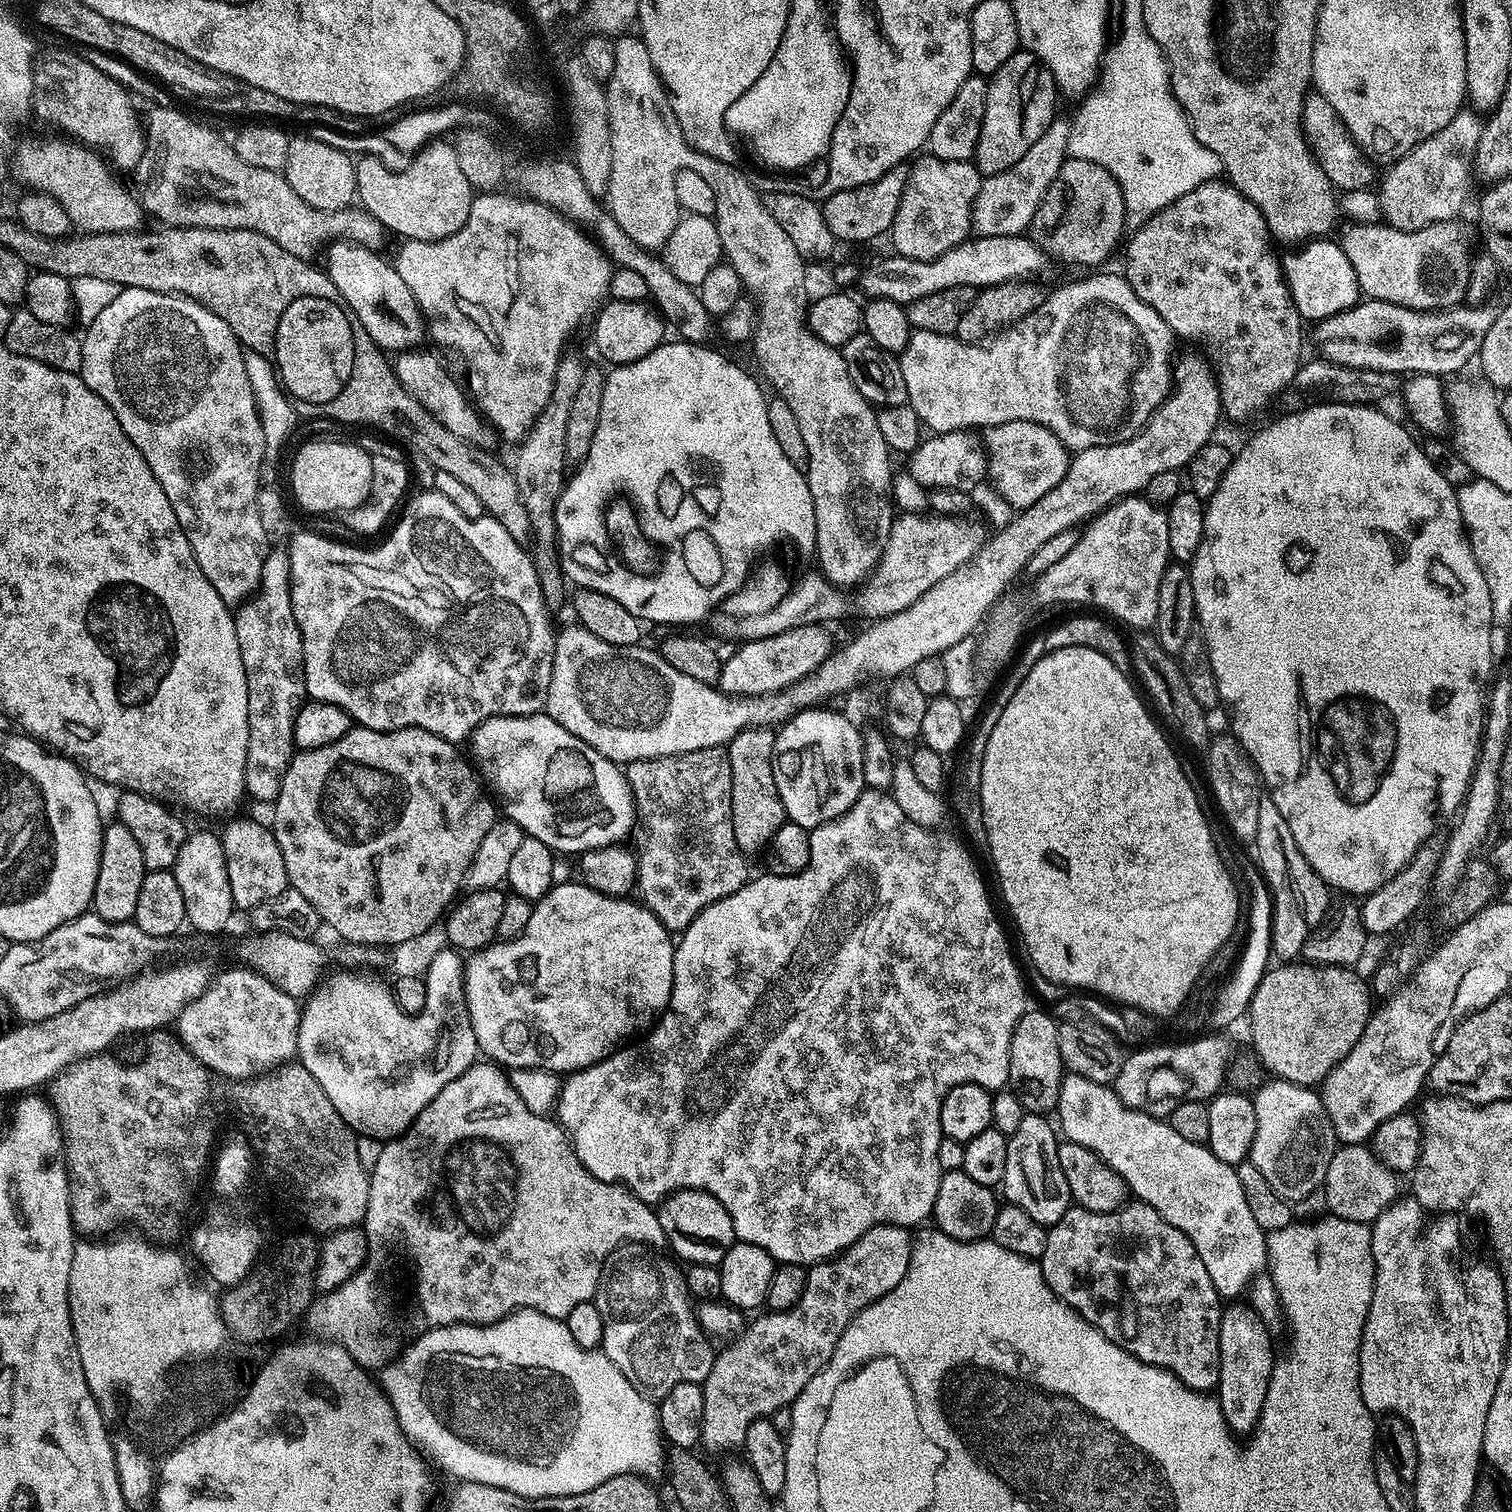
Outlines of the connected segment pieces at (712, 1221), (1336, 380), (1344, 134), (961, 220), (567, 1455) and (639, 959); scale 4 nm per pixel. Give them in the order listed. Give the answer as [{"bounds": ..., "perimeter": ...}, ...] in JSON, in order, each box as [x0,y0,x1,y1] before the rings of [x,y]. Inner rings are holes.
[{"bounds":[658,1188,737,1266],"perimeter":[[[680,1188],[660,1201],[658,1215],[667,1247],[672,1247],[677,1252],[675,1255],[688,1264],[718,1266],[730,1250],[730,1246],[737,1243],[734,1222],[730,1222],[726,1206],[722,1206],[722,1202],[718,1202],[718,1198],[714,1198],[709,1192],[697,1188]]]},{"bounds":[1278,358,1398,414],"perimeter":[[[1315,358],[1309,362],[1301,363],[1296,377],[1291,384],[1280,393],[1278,397],[1279,411],[1287,414],[1301,412],[1319,404],[1366,404],[1375,405],[1376,400],[1388,396],[1392,391],[1397,391],[1398,376],[1394,372],[1379,372],[1378,370],[1362,370],[1341,364],[1331,364],[1329,360]]]},{"bounds":[1300,90,1372,193],"perimeter":[[[1315,90],[1309,91],[1304,97],[1304,105],[1300,114],[1300,126],[1304,129],[1304,141],[1312,150],[1312,155],[1320,161],[1326,178],[1330,178],[1333,188],[1341,193],[1353,192],[1359,188],[1368,188],[1372,180],[1372,168],[1367,156],[1352,140],[1342,118],[1326,102],[1326,98]]]},{"bounds":[890,154,981,260],"perimeter":[[[931,154],[921,155],[909,167],[906,190],[902,190],[902,202],[898,202],[898,214],[894,214],[890,229],[895,255],[911,260],[933,260],[969,239],[973,231],[972,206],[981,179],[972,160],[943,160]]]},{"bounds":[378,1308,666,1498],"perimeter":[[[521,1308],[496,1324],[448,1324],[445,1328],[429,1328],[422,1334],[416,1341],[413,1339],[392,1363],[383,1368],[379,1373],[378,1383],[394,1406],[394,1414],[405,1436],[423,1449],[433,1461],[436,1459],[450,1475],[457,1476],[457,1481],[498,1486],[502,1490],[510,1490],[510,1494],[526,1498],[550,1498],[586,1494],[588,1490],[602,1486],[602,1482],[615,1476],[643,1477],[648,1482],[656,1482],[659,1476],[661,1479],[666,1468],[666,1441],[660,1434],[657,1405],[645,1398],[628,1381],[626,1374],[622,1374],[622,1370],[618,1370],[614,1362],[610,1362],[603,1350],[578,1346],[564,1320],[556,1320],[552,1316],[542,1314],[537,1308]]]},{"bounds":[464,882,674,1074],"perimeter":[[[583,882],[577,884],[557,883],[541,900],[532,905],[530,922],[526,922],[526,930],[521,936],[512,940],[493,942],[479,952],[467,957],[464,965],[465,998],[469,1006],[470,1022],[473,1023],[474,1036],[481,1053],[484,1052],[489,1061],[499,1064],[508,1070],[517,1068],[541,1068],[557,1074],[580,1072],[583,1068],[594,1066],[606,1057],[625,1047],[633,1038],[647,1033],[660,1018],[660,1013],[668,1007],[672,983],[674,982],[674,947],[673,933],[668,932],[658,922],[658,918],[643,903],[632,898],[607,896],[598,890],[589,888]]]}]

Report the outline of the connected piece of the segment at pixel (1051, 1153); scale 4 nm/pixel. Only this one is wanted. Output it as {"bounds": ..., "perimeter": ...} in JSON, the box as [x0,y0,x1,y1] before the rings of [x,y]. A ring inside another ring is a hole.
{"bounds":[1002,1114,1073,1226],"perimeter":[[[1026,1114],[1022,1118],[1022,1126],[1018,1126],[1018,1134],[1008,1137],[1006,1150],[1006,1174],[1002,1191],[1007,1203],[1018,1206],[1034,1218],[1034,1222],[1051,1226],[1060,1221],[1062,1214],[1073,1207],[1070,1186],[1066,1186],[1066,1174],[1062,1174],[1062,1166],[1058,1166],[1058,1132],[1047,1124],[1040,1114]]]}

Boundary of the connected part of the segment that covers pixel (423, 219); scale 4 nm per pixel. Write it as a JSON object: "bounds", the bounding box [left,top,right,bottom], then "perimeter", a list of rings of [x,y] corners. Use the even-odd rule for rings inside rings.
{"bounds":[355,142,474,240],"perimeter":[[[432,142],[411,157],[408,168],[395,172],[378,157],[364,154],[355,161],[356,194],[373,221],[397,232],[404,240],[441,240],[466,226],[474,189],[466,182],[451,143]]]}

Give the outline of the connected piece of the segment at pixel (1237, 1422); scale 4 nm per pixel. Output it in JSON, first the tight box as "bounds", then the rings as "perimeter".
{"bounds":[1216,1300,1276,1433],"perimeter":[[[1242,1300],[1225,1305],[1219,1322],[1219,1382],[1216,1397],[1223,1417],[1233,1433],[1251,1433],[1265,1402],[1276,1354],[1272,1350],[1268,1325],[1251,1305]]]}

